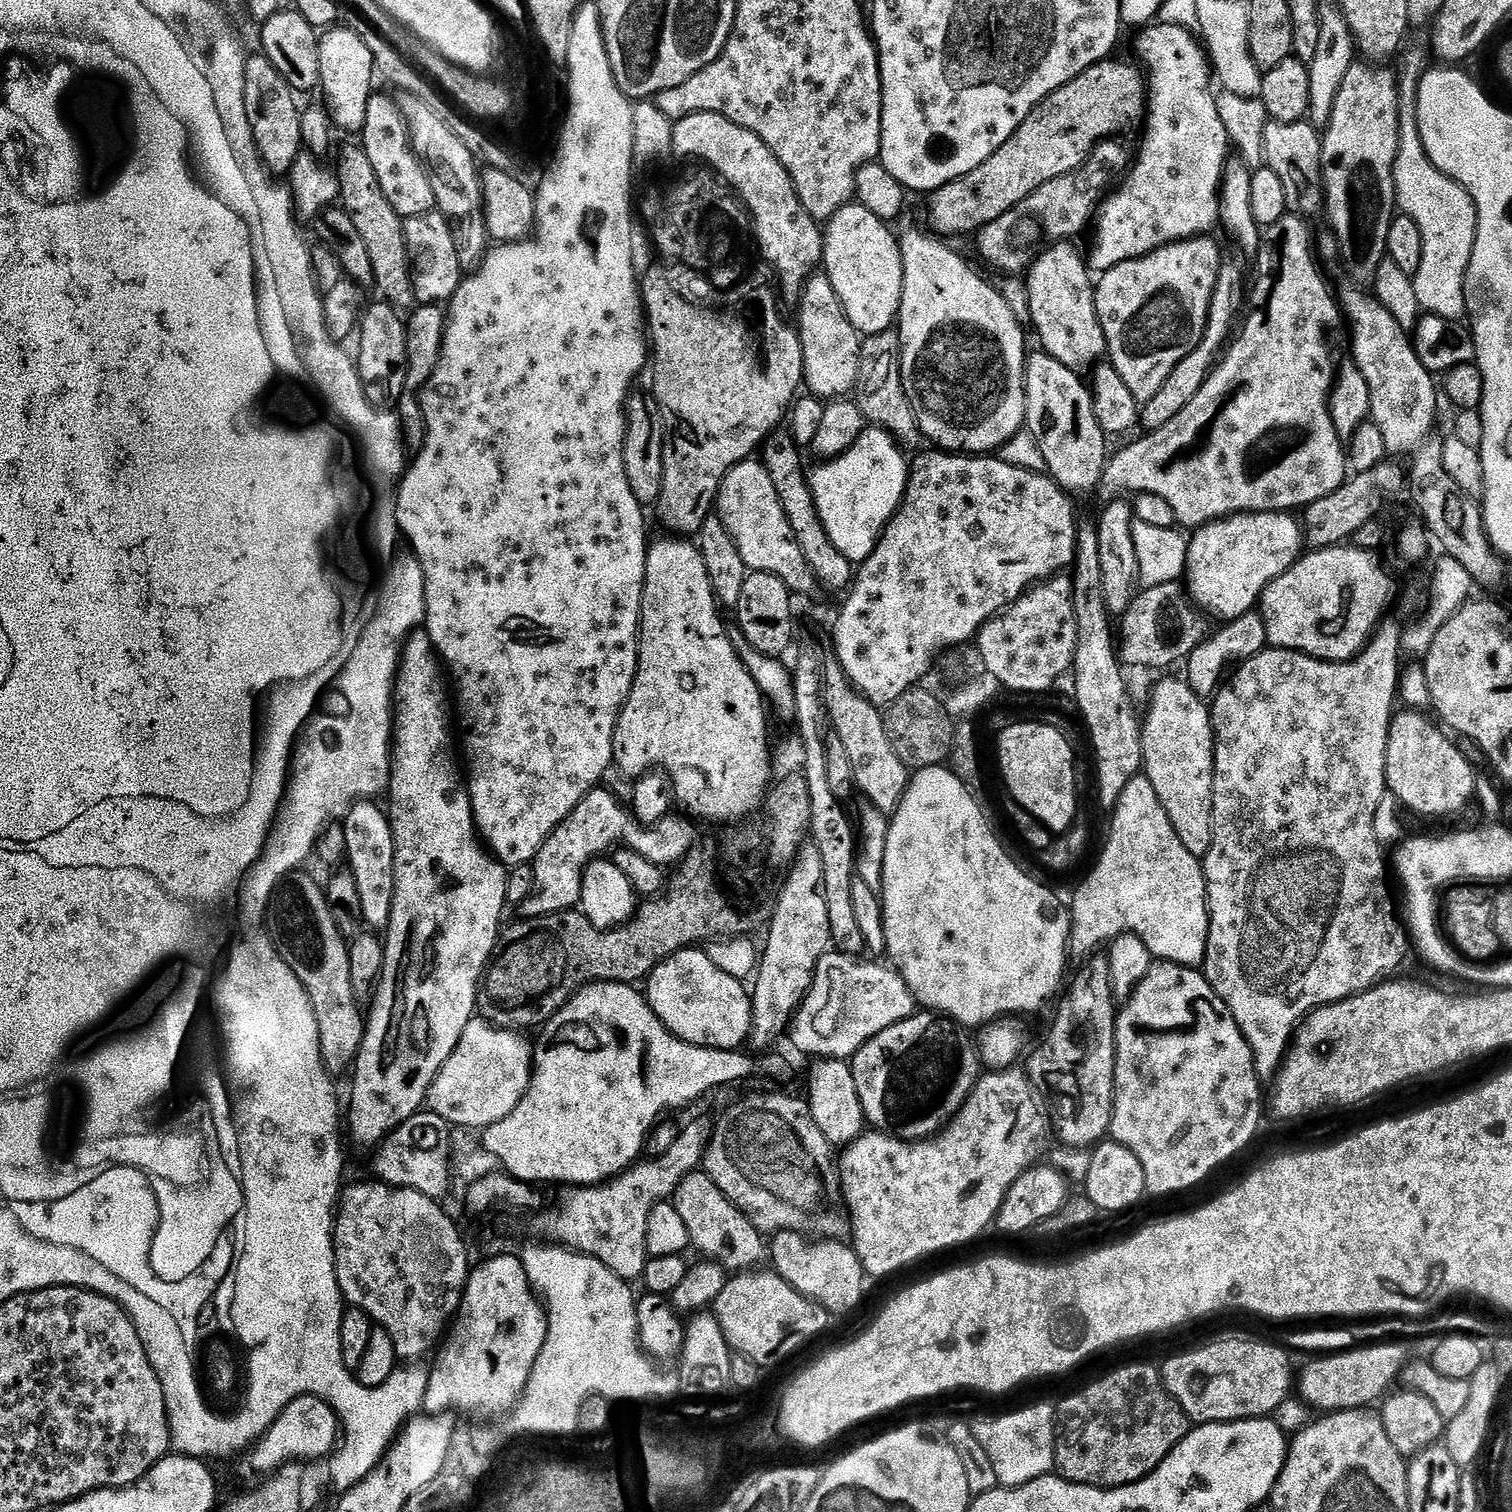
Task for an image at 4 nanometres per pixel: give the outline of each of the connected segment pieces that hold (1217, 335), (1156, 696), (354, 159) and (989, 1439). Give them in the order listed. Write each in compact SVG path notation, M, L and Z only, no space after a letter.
M1228 262L1221 263L1208 311L1208 324L1204 327L1204 336L1196 343L1194 351L1186 354L1186 358L1182 358L1182 362L1178 362L1178 366L1170 374L1170 378L1166 378L1162 390L1158 390L1158 394L1154 398L1143 401L1140 409L1139 427L1144 428L1145 433L1156 432L1162 426L1166 426L1166 422L1173 420L1190 402L1190 398L1194 398L1194 394L1198 394L1198 390L1208 378L1208 373L1217 363L1226 341L1233 335L1232 323L1236 320L1236 311L1239 310L1243 300L1245 303L1246 288L1244 292L1244 276L1240 273L1239 266L1228 264Z
M1187 679L1160 680L1156 684L1156 689L1152 692L1152 701L1148 704L1148 713L1143 713L1140 734L1142 754L1144 756L1142 772L1143 775L1148 777L1150 786L1154 786L1154 794L1158 798L1158 802L1162 802L1162 810L1166 810L1166 814L1170 818L1182 846L1186 846L1186 850L1190 850L1190 854L1194 854L1197 858L1207 856L1208 851L1212 849L1212 791L1214 790L1214 774L1216 773L1216 743L1212 738L1212 714L1209 705L1198 694L1194 694L1194 690L1188 684Z
M361 145L344 147L336 162L337 176L339 178L340 204L354 226L358 229L366 250L369 251L371 265L374 267L374 286L377 287L381 296L387 303L399 311L408 312L417 303L416 295L413 292L413 282L408 262L409 256L406 250L406 240L404 232L403 217L399 216L390 202L386 199L386 194L382 191L382 186L378 183L378 176L374 173L374 166L370 163L370 158Z
M1034 1404L996 1420L973 1423L977 1440L985 1449L1001 1487L1019 1488L1049 1475L1055 1469L1058 1412L1052 1405Z

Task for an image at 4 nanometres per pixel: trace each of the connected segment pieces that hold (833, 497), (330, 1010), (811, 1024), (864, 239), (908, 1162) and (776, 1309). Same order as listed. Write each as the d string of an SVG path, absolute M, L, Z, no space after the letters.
M875 426L865 427L860 437L844 453L827 462L817 463L817 468L810 472L810 485L816 509L822 526L834 546L846 554L853 565L859 566L875 550L885 526L892 521L892 516L904 501L904 491L908 485L910 471L909 457L904 457L905 449L897 444L895 438L884 429Z
M292 874L280 884L274 896L270 920L272 924L276 923L274 936L281 958L301 980L313 1004L325 1070L339 1078L355 1065L364 1041L366 1016L362 1005L354 998L354 985L350 983L349 941L336 925L325 889L319 888L310 877L302 875Z
M829 950L824 957L816 964L816 973L812 979L812 985L804 1001L801 1002L793 1016L790 1025L790 1037L792 1044L800 1052L805 1052L811 1058L823 1058L826 1060L848 1060L856 1051L870 1038L882 1034L890 1026L910 1018L918 1008L916 997L906 986L900 973L891 967L883 968L880 962L868 964L864 958L850 956L846 952Z
M849 202L833 214L827 221L824 232L823 271L833 284L834 293L839 298L850 322L857 332L864 336L876 336L887 332L897 323L904 289L904 267L900 253L900 241L897 233L892 233L885 221L879 220L870 210L863 208L859 202Z
M988 1070L981 1075L980 1080L974 1086L974 1090L968 1095L968 1100L961 1106L960 1112L948 1123L947 1128L935 1138L921 1142L909 1142L900 1140L896 1136L890 1136L886 1132L875 1130L865 1131L853 1144L847 1145L844 1152L839 1153L838 1163L840 1166L840 1186L844 1190L844 1203L848 1206L848 1216L852 1220L851 1239L858 1258L862 1262L865 1273L872 1276L892 1276L899 1268L920 1260L923 1256L932 1256L935 1252L944 1252L947 1248L956 1248L959 1244L968 1244L976 1240L987 1228L993 1227L996 1215L998 1214L1010 1186L1018 1182L1022 1173L1033 1167L1041 1159L1040 1156L1048 1148L1048 1132L1050 1136L1050 1117L1040 1104L1036 1101L1037 1089L1032 1087L1032 1081L1028 1079L1023 1071L1017 1070Z
M749 1270L733 1275L714 1303L714 1314L729 1345L741 1357L761 1366L784 1360L828 1328L830 1313L808 1300L774 1270Z

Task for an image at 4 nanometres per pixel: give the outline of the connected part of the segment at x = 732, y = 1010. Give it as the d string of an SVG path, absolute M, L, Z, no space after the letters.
M699 947L681 948L668 957L663 964L659 964L647 977L646 999L654 1010L657 1018L664 1023L679 1040L687 1044L702 1046L703 1048L739 1049L740 1044L747 1045L752 1035L752 997L749 989L741 981L730 978L726 970L718 970L714 962L710 962L707 951Z

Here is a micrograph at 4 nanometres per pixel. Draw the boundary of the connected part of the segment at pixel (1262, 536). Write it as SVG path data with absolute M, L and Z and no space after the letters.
M1291 511L1238 512L1195 529L1187 541L1186 592L1191 603L1209 617L1221 616L1224 622L1253 611L1266 585L1302 555L1304 529L1292 516Z

